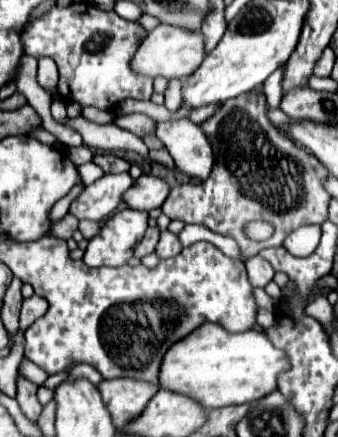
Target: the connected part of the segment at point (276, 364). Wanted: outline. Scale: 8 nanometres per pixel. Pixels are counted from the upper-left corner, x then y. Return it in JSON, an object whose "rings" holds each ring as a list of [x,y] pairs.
{"rings":[[[204,323],[168,349],[160,367],[160,385],[196,399],[206,409],[218,409],[270,395],[278,387],[278,375],[288,367],[286,351],[274,347],[264,331],[230,333],[218,323]]]}

